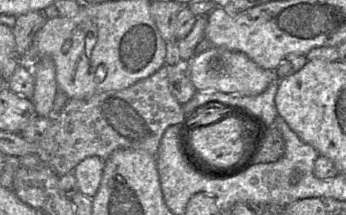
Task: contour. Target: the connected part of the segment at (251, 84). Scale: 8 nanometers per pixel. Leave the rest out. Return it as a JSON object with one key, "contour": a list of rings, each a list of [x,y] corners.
{"contour":[[[212,46],[194,55],[190,62],[190,78],[196,91],[219,91],[238,95],[254,96],[262,93],[274,80],[275,71],[265,70],[244,53]]]}

